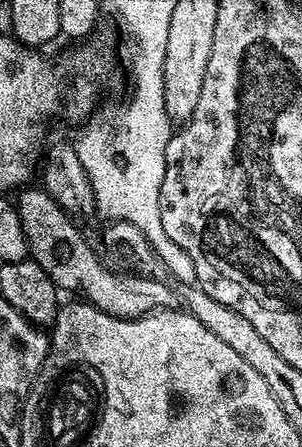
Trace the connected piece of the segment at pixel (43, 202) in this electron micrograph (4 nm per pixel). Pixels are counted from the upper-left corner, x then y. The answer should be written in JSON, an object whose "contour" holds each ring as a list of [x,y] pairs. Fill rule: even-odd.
{"contour":[[[26,187],[17,194],[16,204],[20,223],[24,227],[24,235],[28,239],[29,260],[44,267],[44,275],[52,279],[59,291],[66,289],[70,293],[78,293],[79,298],[95,305],[113,317],[147,317],[158,309],[172,309],[179,304],[177,288],[166,281],[157,281],[151,277],[135,275],[130,271],[117,273],[109,269],[98,258],[98,253],[86,242],[86,237],[73,225],[71,214],[62,209],[50,198],[50,194],[41,187]]]}

